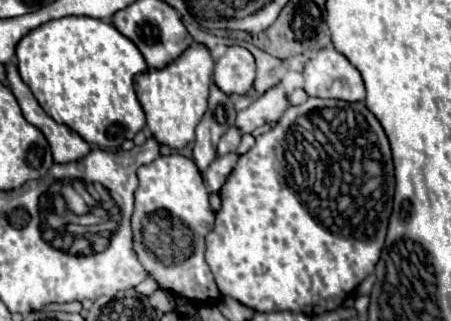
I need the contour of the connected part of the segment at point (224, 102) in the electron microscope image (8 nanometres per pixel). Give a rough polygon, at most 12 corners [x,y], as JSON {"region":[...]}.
{"region":[[210,85],[196,127],[194,163],[202,173],[216,159],[216,141],[234,125],[230,95]]}

